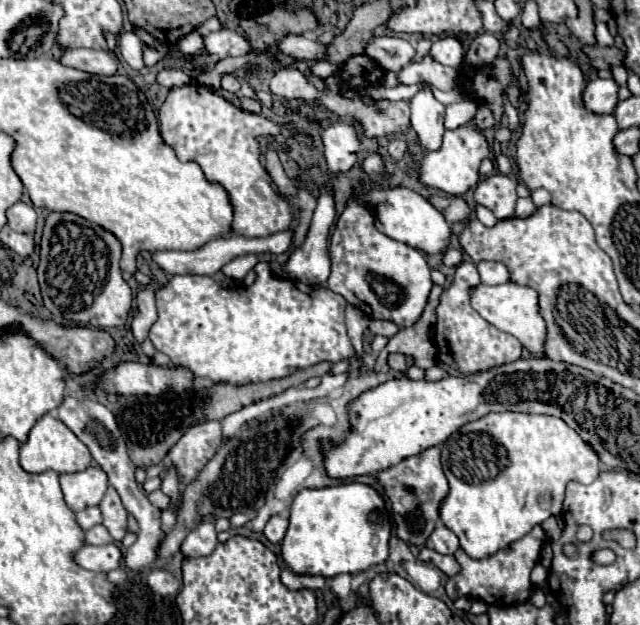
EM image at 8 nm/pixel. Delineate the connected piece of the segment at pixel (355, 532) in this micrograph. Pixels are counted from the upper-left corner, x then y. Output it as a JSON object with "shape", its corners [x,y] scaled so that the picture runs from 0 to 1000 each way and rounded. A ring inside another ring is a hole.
{"shape":[[[545,771],[508,781],[473,781],[455,806],[452,845],[439,867],[439,886],[448,906],[467,918],[498,918],[508,925],[520,925],[539,915],[558,918],[573,912],[580,902],[595,902],[605,896],[611,848],[611,819],[602,806],[602,797],[583,778]]]}

